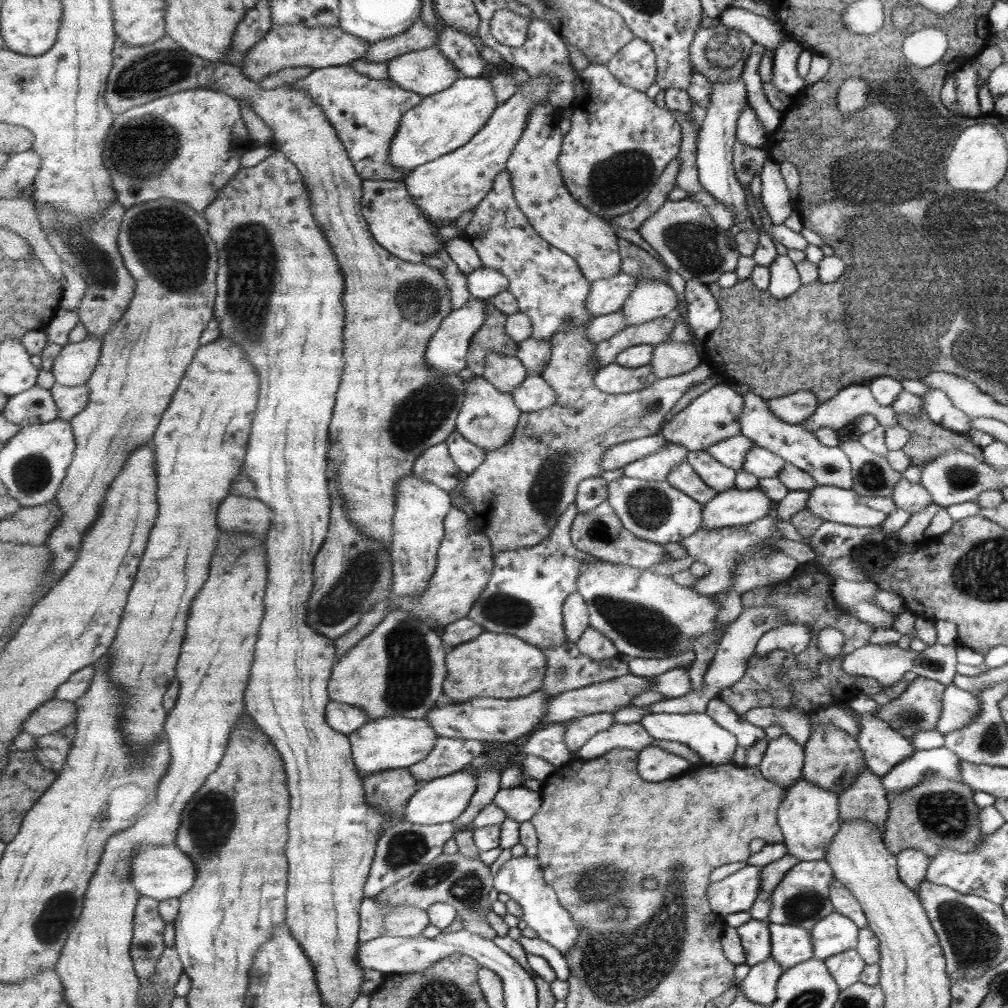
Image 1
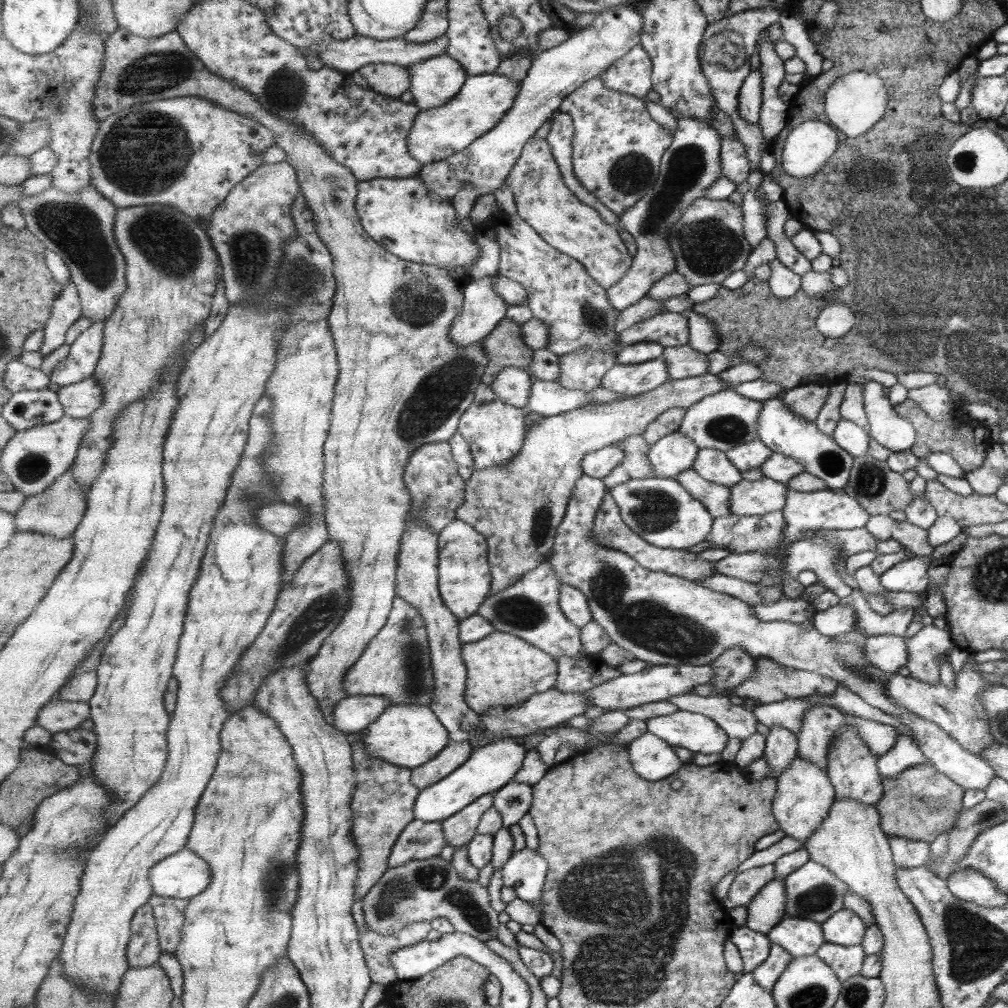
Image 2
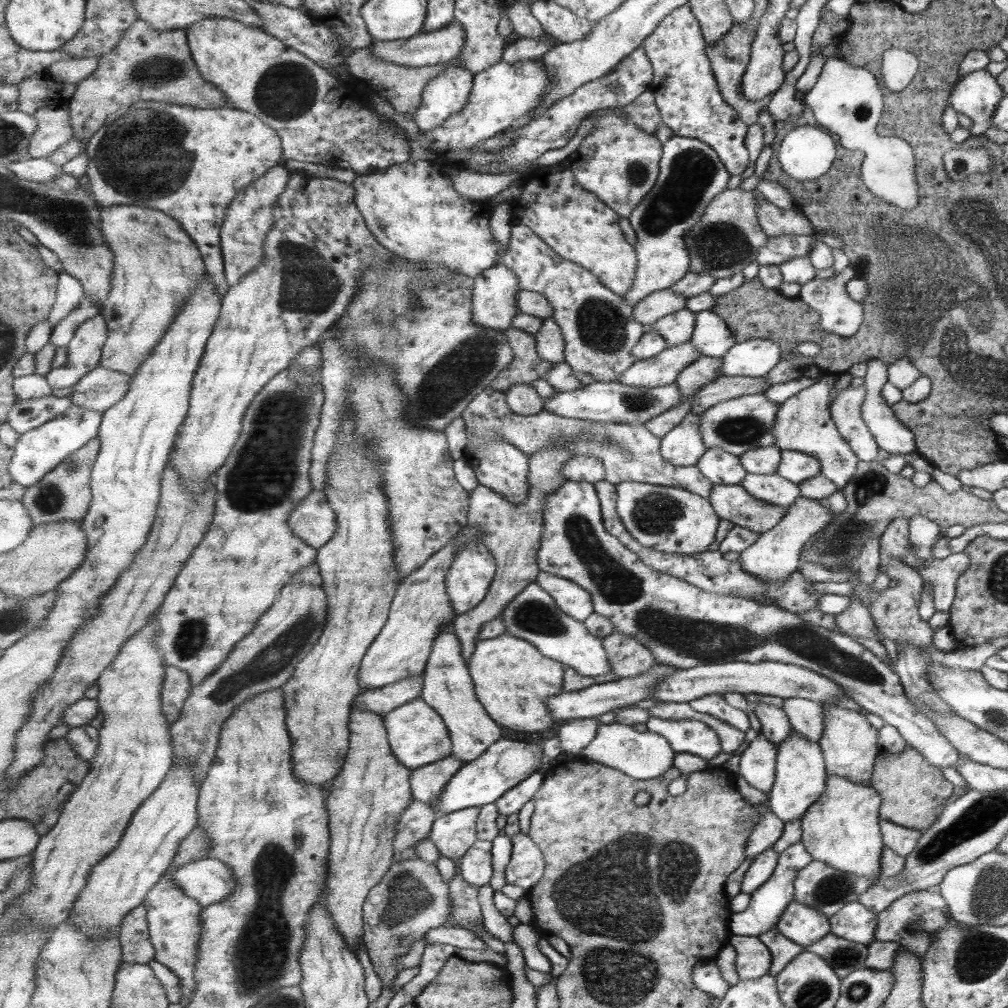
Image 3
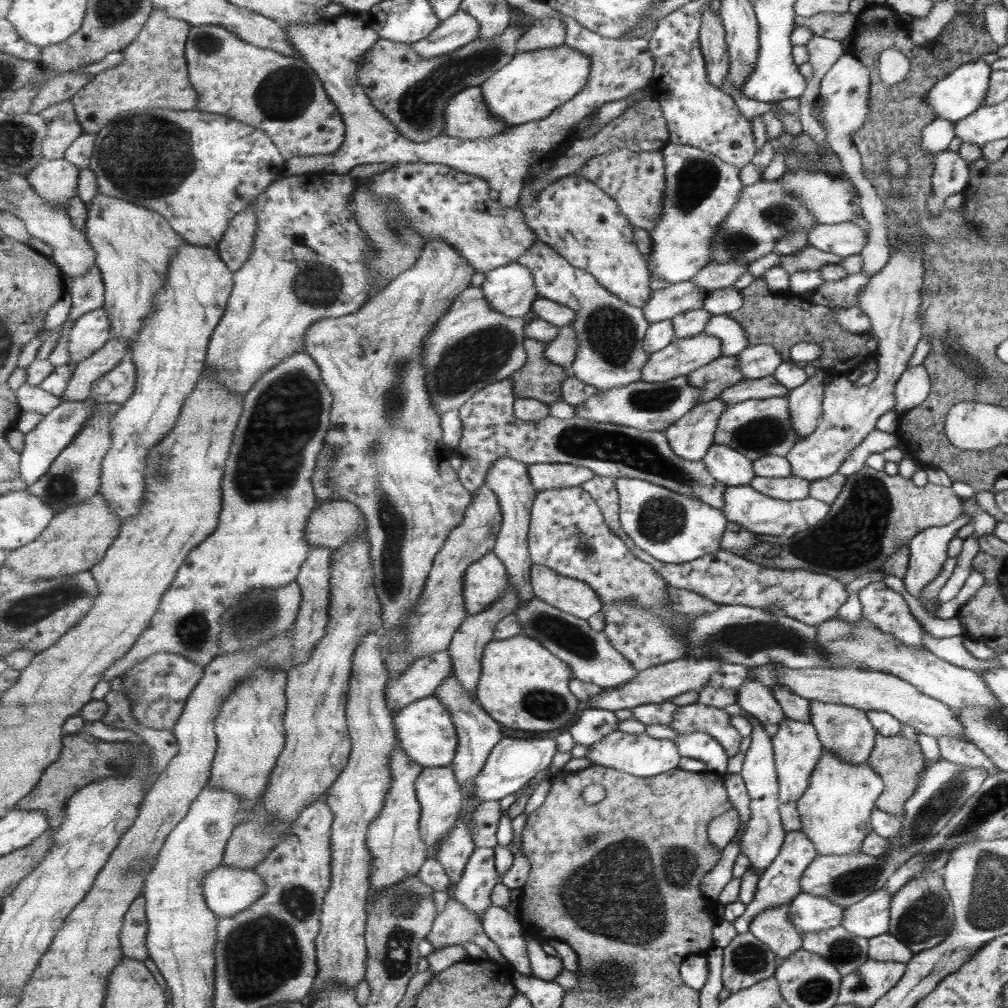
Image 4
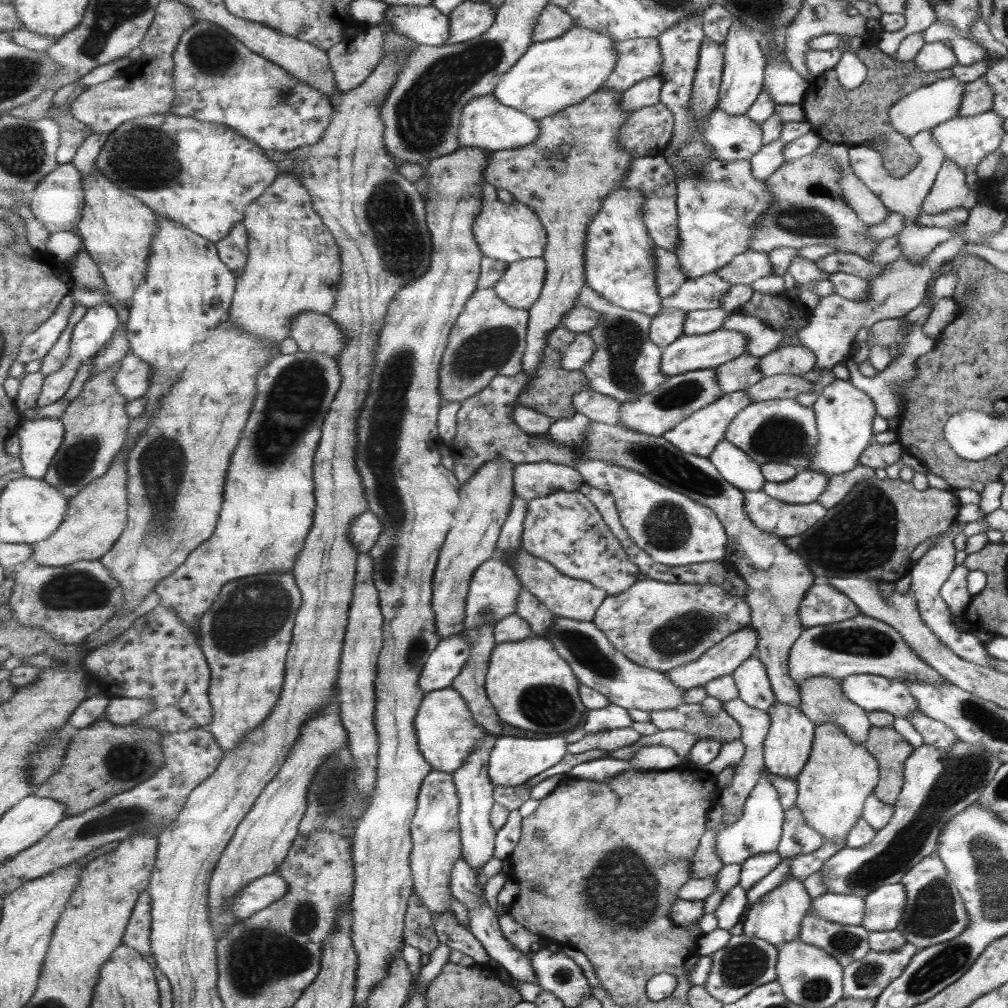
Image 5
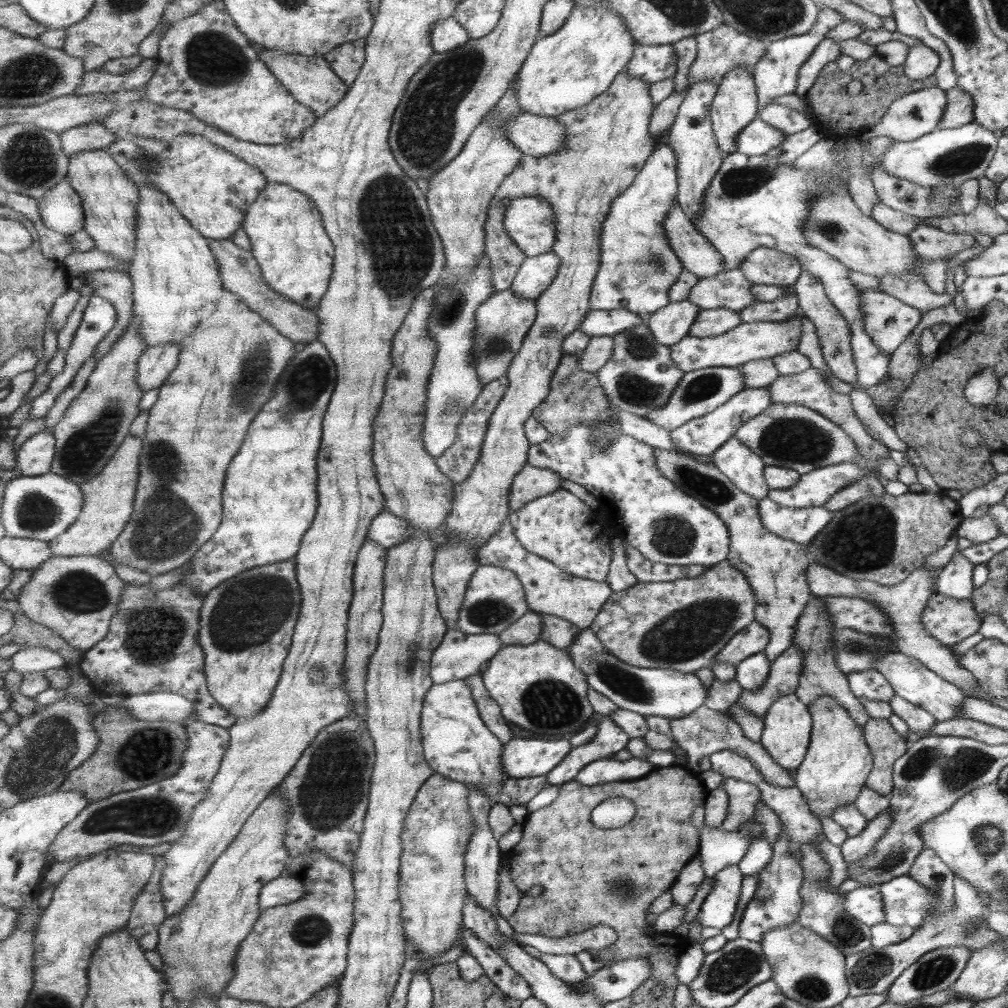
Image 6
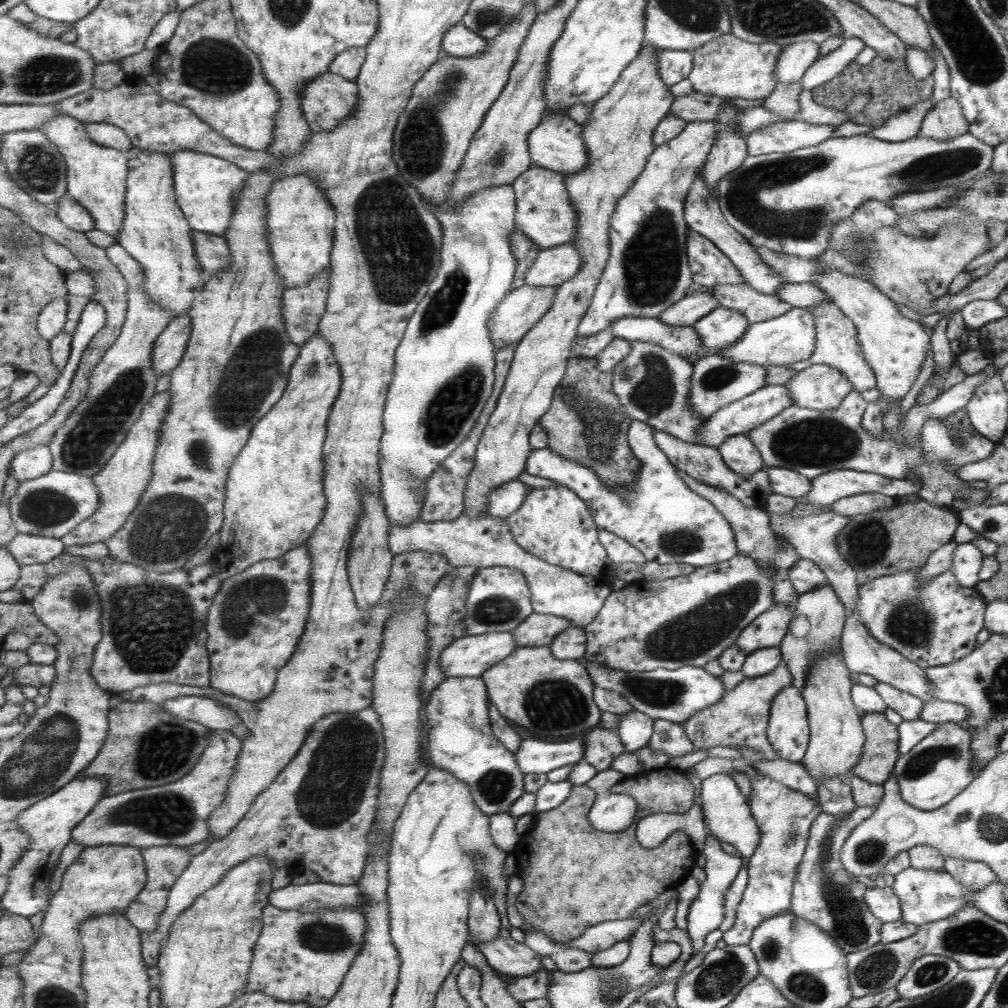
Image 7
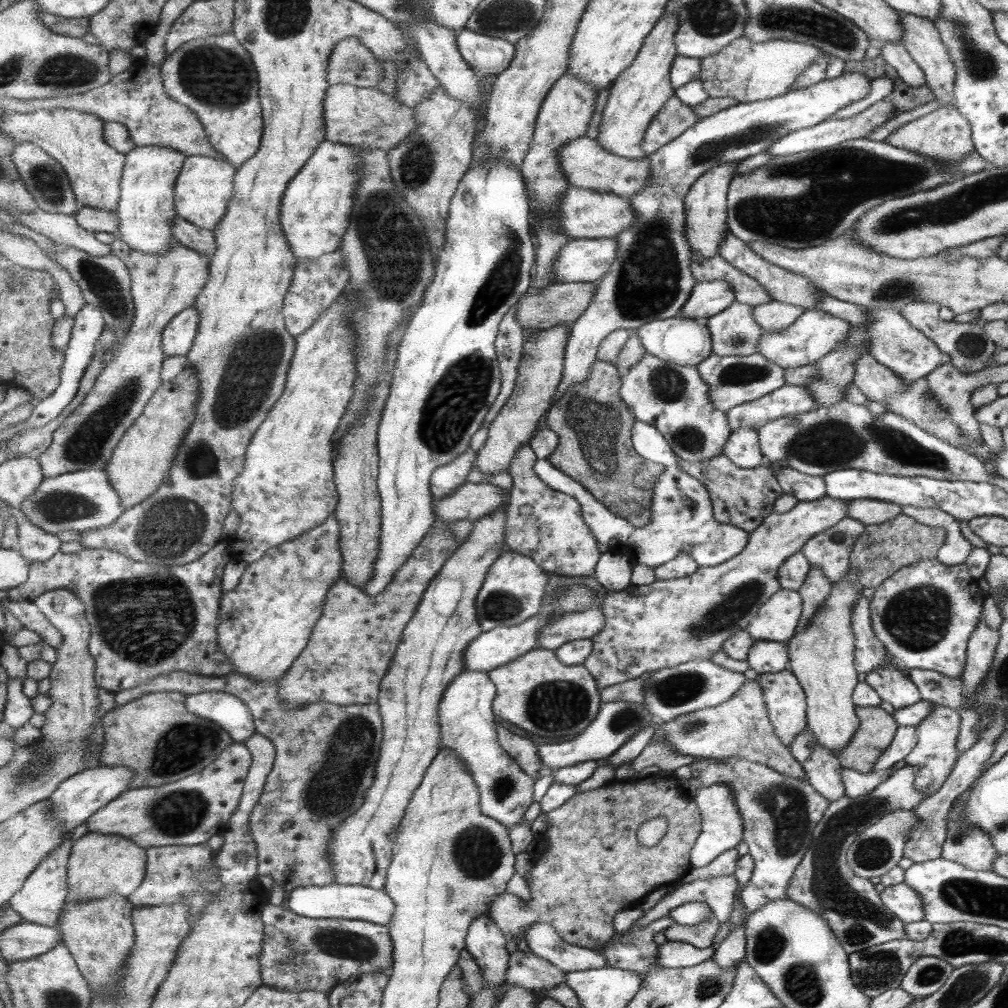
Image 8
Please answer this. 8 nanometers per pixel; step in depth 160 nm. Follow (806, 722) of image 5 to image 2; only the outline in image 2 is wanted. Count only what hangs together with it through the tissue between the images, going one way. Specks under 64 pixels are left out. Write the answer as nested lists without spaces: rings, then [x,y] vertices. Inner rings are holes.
[[[794,756],[783,772],[774,776],[777,780],[777,792],[773,800],[773,815],[785,835],[801,841],[802,844],[817,830],[823,817],[834,801],[834,788],[829,782],[826,773],[820,771],[818,765]]]

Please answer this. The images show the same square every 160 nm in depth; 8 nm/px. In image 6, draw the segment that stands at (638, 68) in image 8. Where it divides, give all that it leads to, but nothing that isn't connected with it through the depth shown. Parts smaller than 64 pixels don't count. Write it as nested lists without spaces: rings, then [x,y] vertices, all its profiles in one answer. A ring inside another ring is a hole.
[[[625,70],[618,75],[610,90],[597,96],[594,102],[557,116],[560,123],[567,127],[566,146],[559,152],[547,156],[524,154],[522,163],[507,176],[492,200],[486,222],[486,243],[483,253],[491,257],[493,288],[496,292],[512,288],[516,273],[527,257],[505,230],[505,199],[532,196],[547,199],[551,203],[556,214],[555,228],[558,230],[558,238],[552,250],[561,257],[562,263],[550,288],[536,300],[538,304],[536,321],[527,333],[519,354],[510,364],[510,370],[506,374],[510,379],[510,387],[494,414],[491,415],[479,463],[475,466],[470,479],[454,486],[454,510],[449,514],[445,524],[448,532],[451,532],[450,542],[437,549],[434,560],[434,585],[439,597],[438,605],[450,628],[456,628],[467,589],[470,587],[474,573],[481,568],[481,562],[478,561],[480,556],[476,554],[478,546],[495,536],[502,524],[509,519],[509,514],[512,513],[511,487],[513,487],[515,478],[526,468],[532,446],[526,436],[526,422],[534,414],[535,409],[550,395],[551,383],[565,353],[563,350],[565,339],[575,330],[582,328],[585,317],[591,311],[592,287],[602,263],[603,223],[610,214],[614,200],[634,183],[656,148],[656,140],[652,139],[650,131],[651,117],[656,107],[651,98],[650,87],[651,84],[647,84],[647,81],[629,76]]]

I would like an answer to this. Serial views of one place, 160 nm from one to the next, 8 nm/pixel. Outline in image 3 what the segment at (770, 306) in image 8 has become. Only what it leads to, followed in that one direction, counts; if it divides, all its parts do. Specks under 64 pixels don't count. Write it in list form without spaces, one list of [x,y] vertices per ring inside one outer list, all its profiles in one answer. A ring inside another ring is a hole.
[[[673,289],[657,291],[634,306],[634,317],[641,324],[655,324],[661,317],[685,308],[687,301],[687,297]]]

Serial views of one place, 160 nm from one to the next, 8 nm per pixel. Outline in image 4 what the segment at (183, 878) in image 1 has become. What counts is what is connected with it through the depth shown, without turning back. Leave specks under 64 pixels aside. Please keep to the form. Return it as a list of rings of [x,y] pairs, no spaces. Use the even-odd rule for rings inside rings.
[[[226,864],[210,872],[204,882],[207,904],[217,917],[233,918],[247,911],[266,892],[266,882],[258,872]]]

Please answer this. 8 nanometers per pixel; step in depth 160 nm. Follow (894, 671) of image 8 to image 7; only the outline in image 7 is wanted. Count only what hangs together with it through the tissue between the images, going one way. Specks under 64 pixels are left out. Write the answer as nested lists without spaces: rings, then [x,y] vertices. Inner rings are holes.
[[[879,681],[874,684],[874,689],[886,704],[886,707],[895,711],[901,719],[905,721],[919,719],[923,702],[917,696]]]

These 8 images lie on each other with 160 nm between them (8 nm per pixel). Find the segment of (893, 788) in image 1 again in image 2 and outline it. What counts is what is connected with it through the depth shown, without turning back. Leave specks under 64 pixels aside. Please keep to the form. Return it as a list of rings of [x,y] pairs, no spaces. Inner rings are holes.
[[[897,733],[895,744],[885,754],[876,758],[876,767],[881,777],[900,775],[905,768],[915,765],[930,765],[919,747],[903,733]]]

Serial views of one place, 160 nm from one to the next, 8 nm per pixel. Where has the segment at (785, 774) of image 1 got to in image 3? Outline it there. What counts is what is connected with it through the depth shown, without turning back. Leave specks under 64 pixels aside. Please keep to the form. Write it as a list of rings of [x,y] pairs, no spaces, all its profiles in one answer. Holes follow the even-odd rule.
[[[766,703],[749,704],[760,723],[760,733],[777,748],[779,743],[786,740],[790,734],[789,718],[782,712],[781,708]]]

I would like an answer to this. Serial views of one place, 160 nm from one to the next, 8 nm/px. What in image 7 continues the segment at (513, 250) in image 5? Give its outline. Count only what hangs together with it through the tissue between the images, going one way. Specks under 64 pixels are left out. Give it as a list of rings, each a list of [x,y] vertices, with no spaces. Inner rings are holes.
[[[539,166],[526,170],[514,180],[518,211],[516,224],[531,241],[541,249],[571,243],[578,237],[578,212],[569,196],[566,176]]]

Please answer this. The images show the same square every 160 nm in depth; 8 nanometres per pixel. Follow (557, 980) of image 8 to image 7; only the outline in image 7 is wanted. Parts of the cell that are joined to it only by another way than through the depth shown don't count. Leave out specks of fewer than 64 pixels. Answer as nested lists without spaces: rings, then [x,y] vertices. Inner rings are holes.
[[[497,936],[495,941],[475,941],[488,963],[503,977],[525,977],[543,969],[537,950],[513,938]]]

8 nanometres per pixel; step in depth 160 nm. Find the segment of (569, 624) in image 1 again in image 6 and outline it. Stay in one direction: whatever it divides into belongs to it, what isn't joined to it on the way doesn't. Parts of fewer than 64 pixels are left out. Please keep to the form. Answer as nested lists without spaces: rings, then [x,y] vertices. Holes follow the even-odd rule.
[[[507,519],[495,536],[478,546],[476,552],[481,565],[499,566],[516,573],[526,589],[527,602],[530,610],[551,614],[576,624],[580,629],[590,628],[595,622],[603,605],[611,598],[614,589],[607,581],[599,582],[579,577],[559,568],[554,561],[529,552],[514,533],[514,525]]]

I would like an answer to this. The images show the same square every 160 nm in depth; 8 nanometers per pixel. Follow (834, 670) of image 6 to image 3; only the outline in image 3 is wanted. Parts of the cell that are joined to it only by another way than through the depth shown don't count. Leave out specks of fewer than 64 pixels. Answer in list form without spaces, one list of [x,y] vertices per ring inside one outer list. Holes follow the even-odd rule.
[[[822,707],[823,730],[818,740],[827,775],[835,775],[858,785],[870,785],[874,758],[878,755],[877,729],[863,715],[840,707]]]

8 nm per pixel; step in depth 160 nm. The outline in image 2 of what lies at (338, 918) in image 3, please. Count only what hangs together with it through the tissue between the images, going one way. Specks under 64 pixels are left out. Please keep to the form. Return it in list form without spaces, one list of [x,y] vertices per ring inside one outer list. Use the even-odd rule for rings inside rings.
[[[363,731],[348,734],[354,748],[354,769],[358,779],[351,806],[354,809],[352,835],[360,850],[356,900],[364,896],[390,868],[392,848],[402,832],[416,819],[415,805],[421,791],[415,786],[412,769],[400,767],[380,758],[373,758],[366,749]]]

